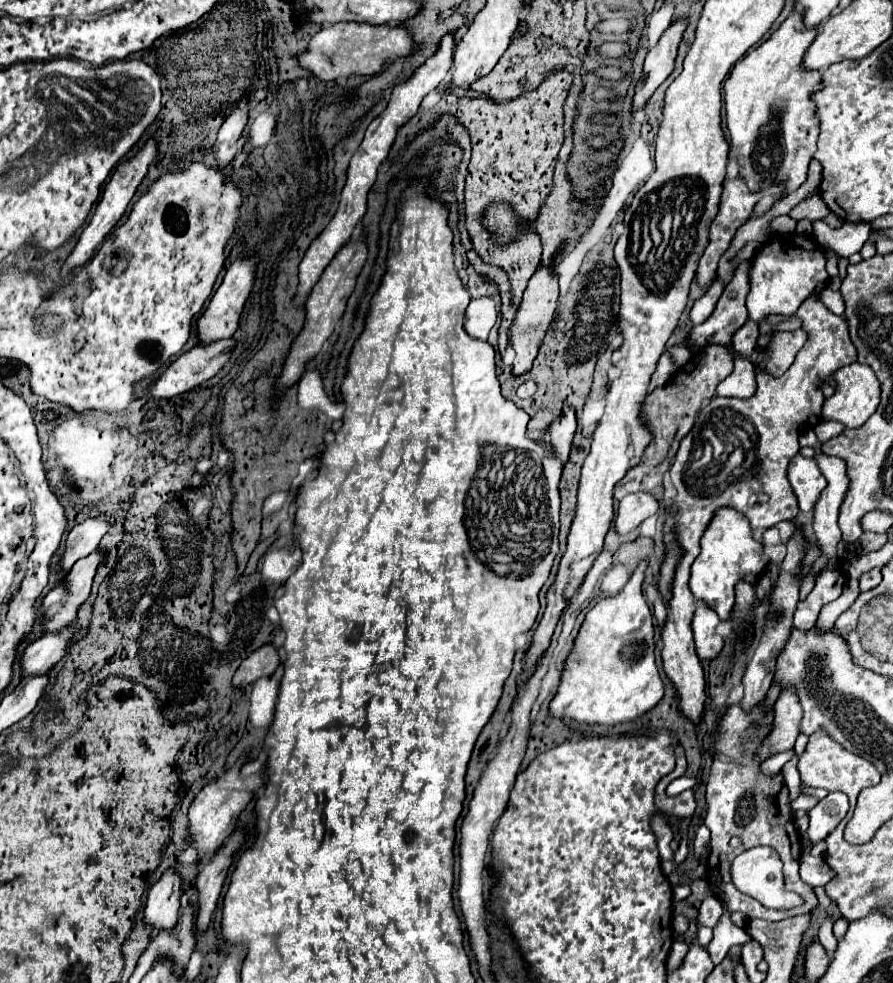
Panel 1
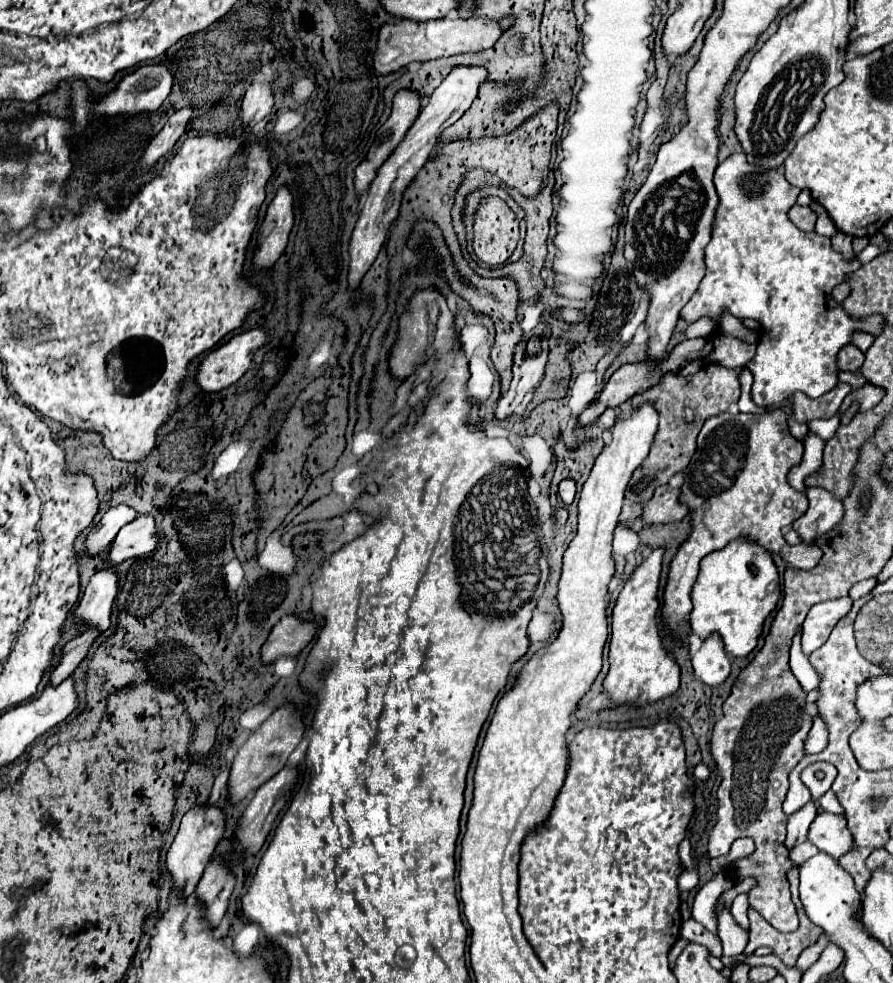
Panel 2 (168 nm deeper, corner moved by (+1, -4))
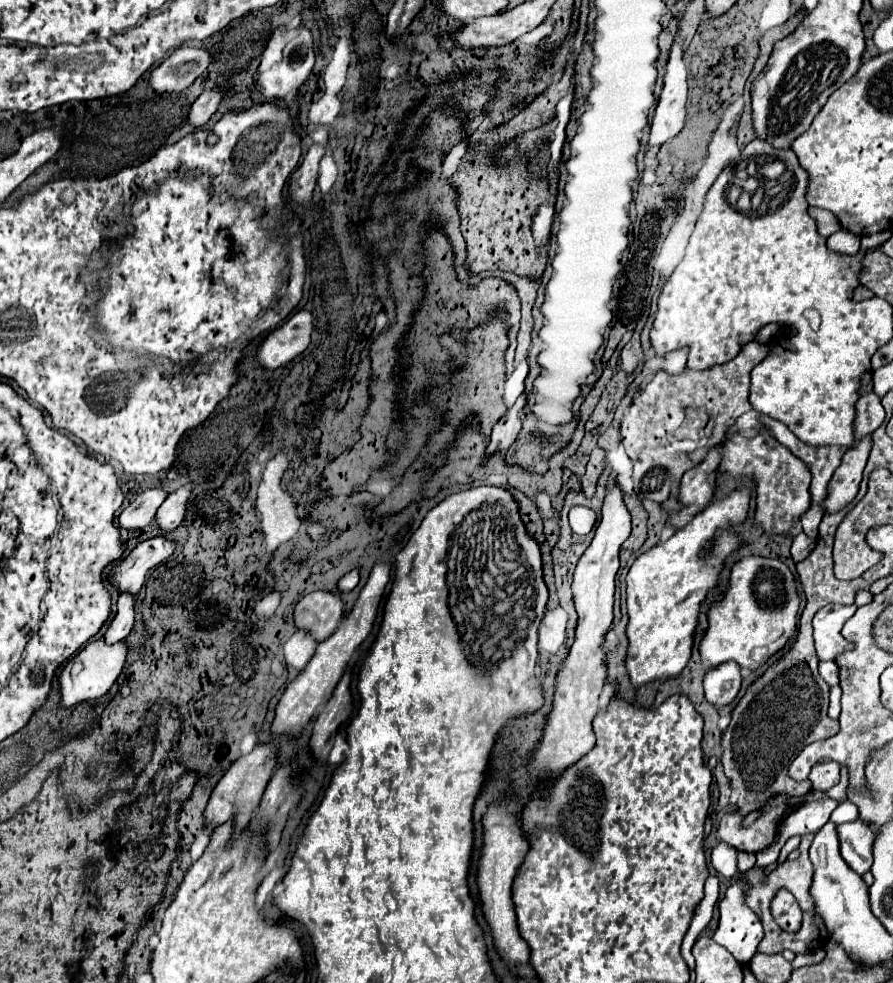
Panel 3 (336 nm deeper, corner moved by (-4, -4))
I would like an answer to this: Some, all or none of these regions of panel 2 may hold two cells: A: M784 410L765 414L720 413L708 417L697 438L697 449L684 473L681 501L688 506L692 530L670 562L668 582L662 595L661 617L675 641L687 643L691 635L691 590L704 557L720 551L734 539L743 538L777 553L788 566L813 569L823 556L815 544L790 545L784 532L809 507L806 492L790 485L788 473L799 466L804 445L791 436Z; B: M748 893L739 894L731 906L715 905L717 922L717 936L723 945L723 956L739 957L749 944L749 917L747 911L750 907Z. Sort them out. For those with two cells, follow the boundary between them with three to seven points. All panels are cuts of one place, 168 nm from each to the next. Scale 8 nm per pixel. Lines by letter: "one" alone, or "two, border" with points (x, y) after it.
A: one
B: two, border (730, 906), (730, 913), (734, 920), (748, 930)

